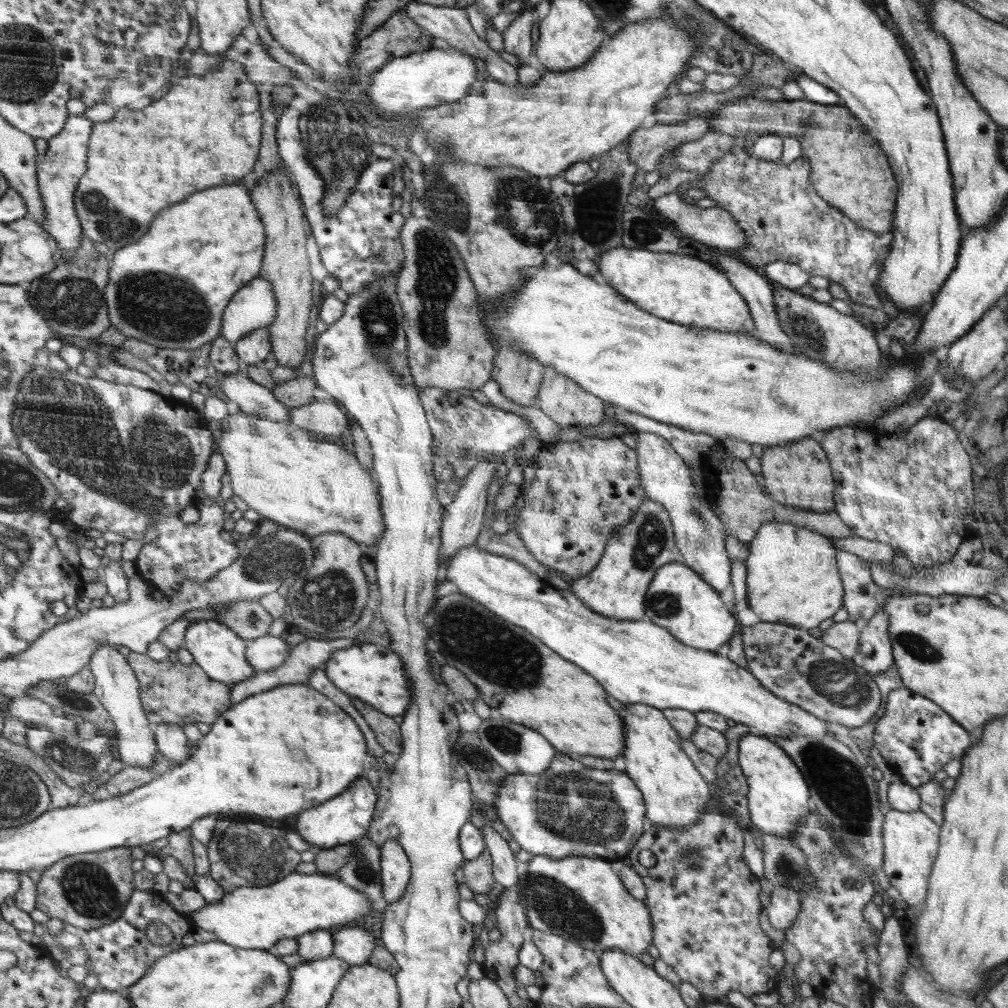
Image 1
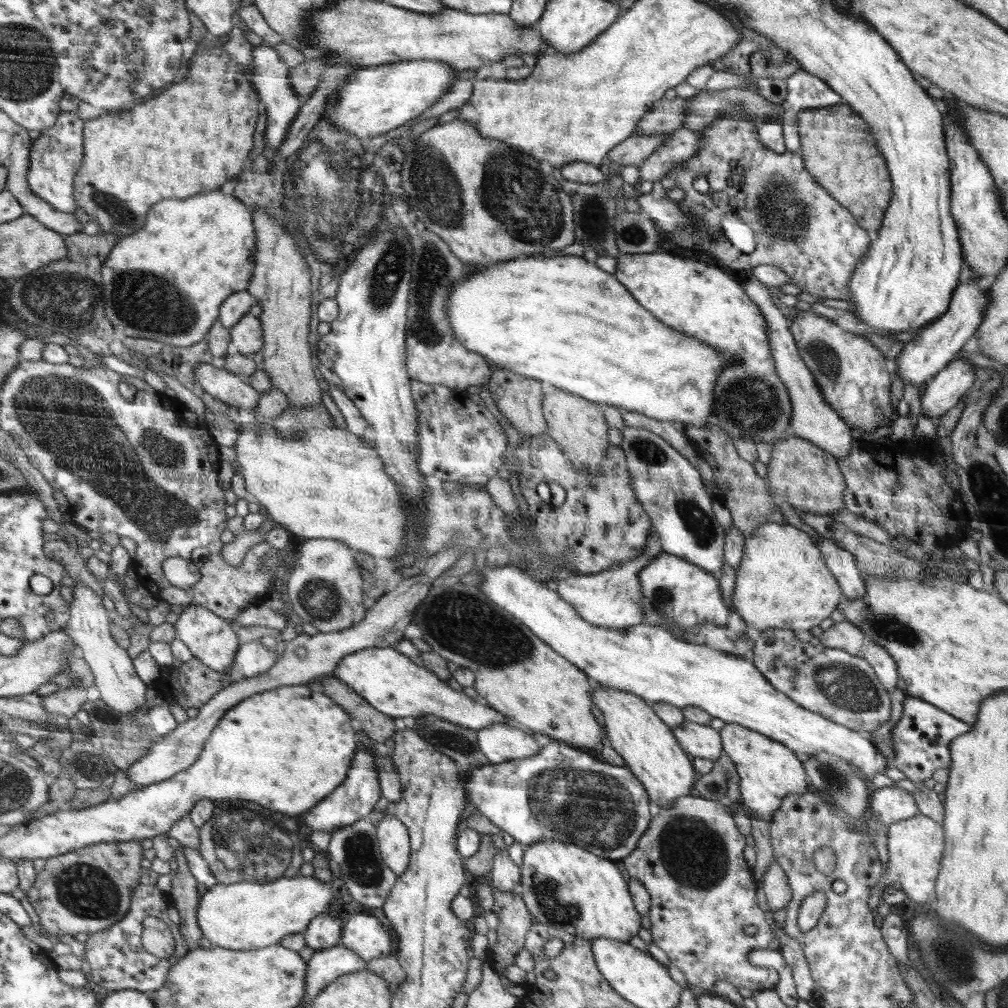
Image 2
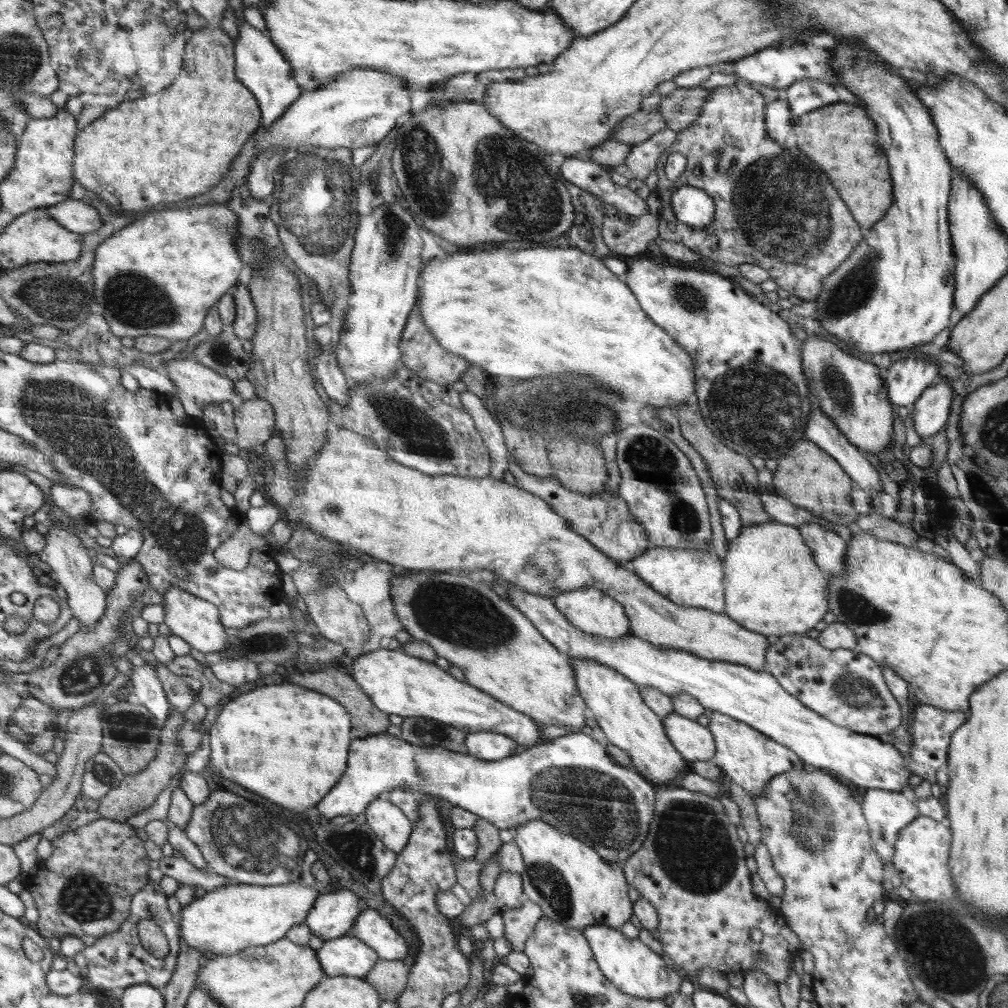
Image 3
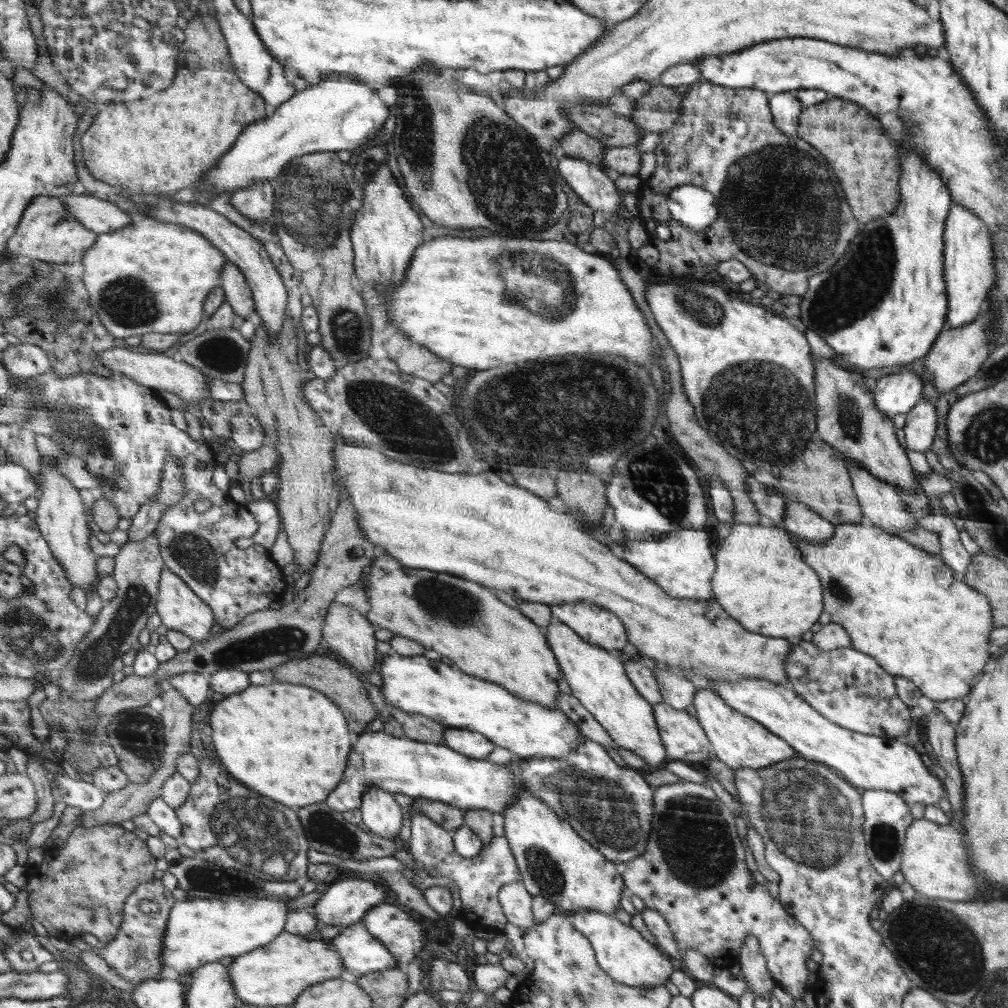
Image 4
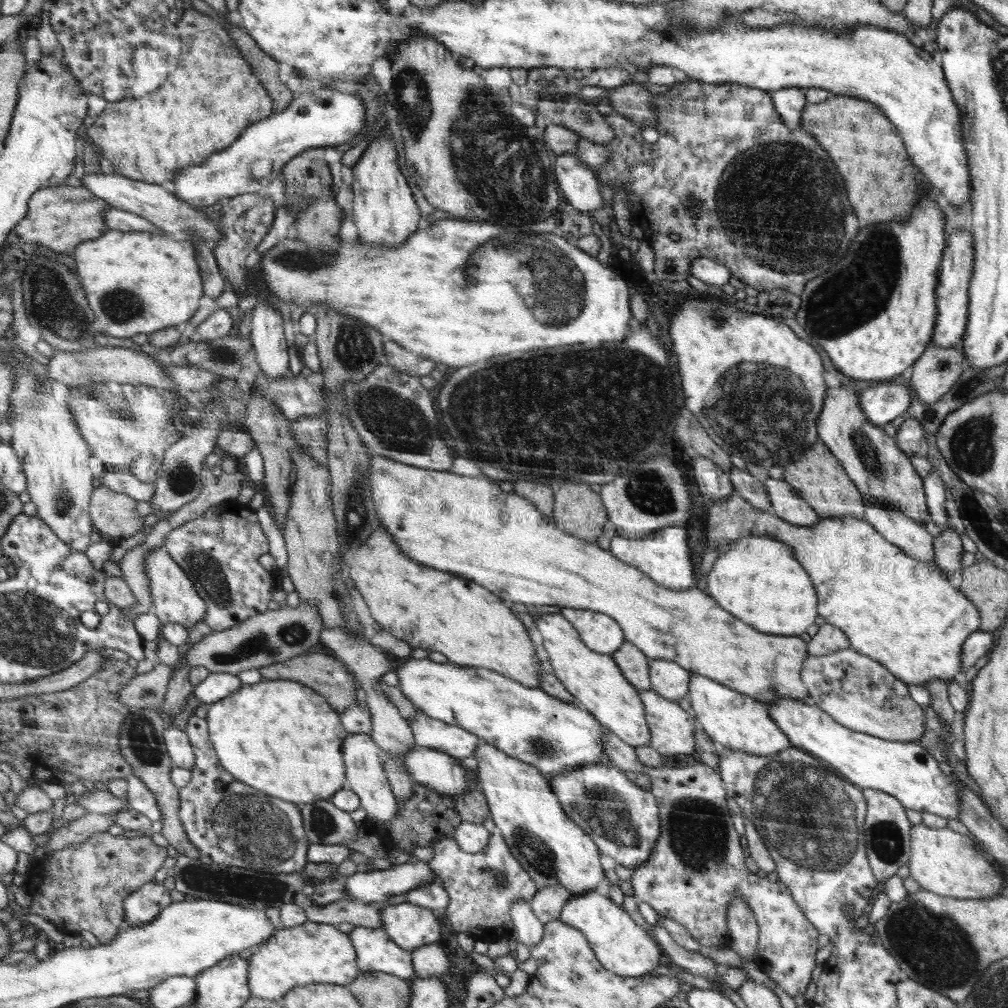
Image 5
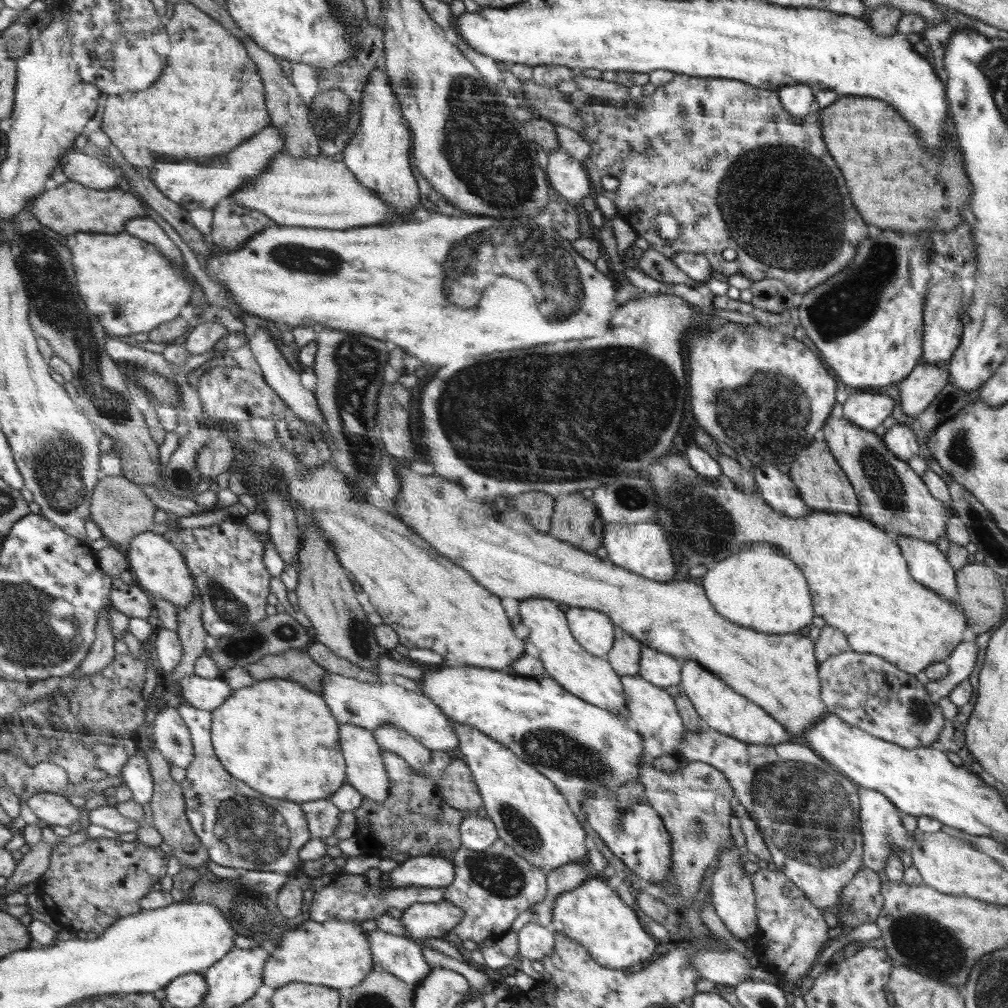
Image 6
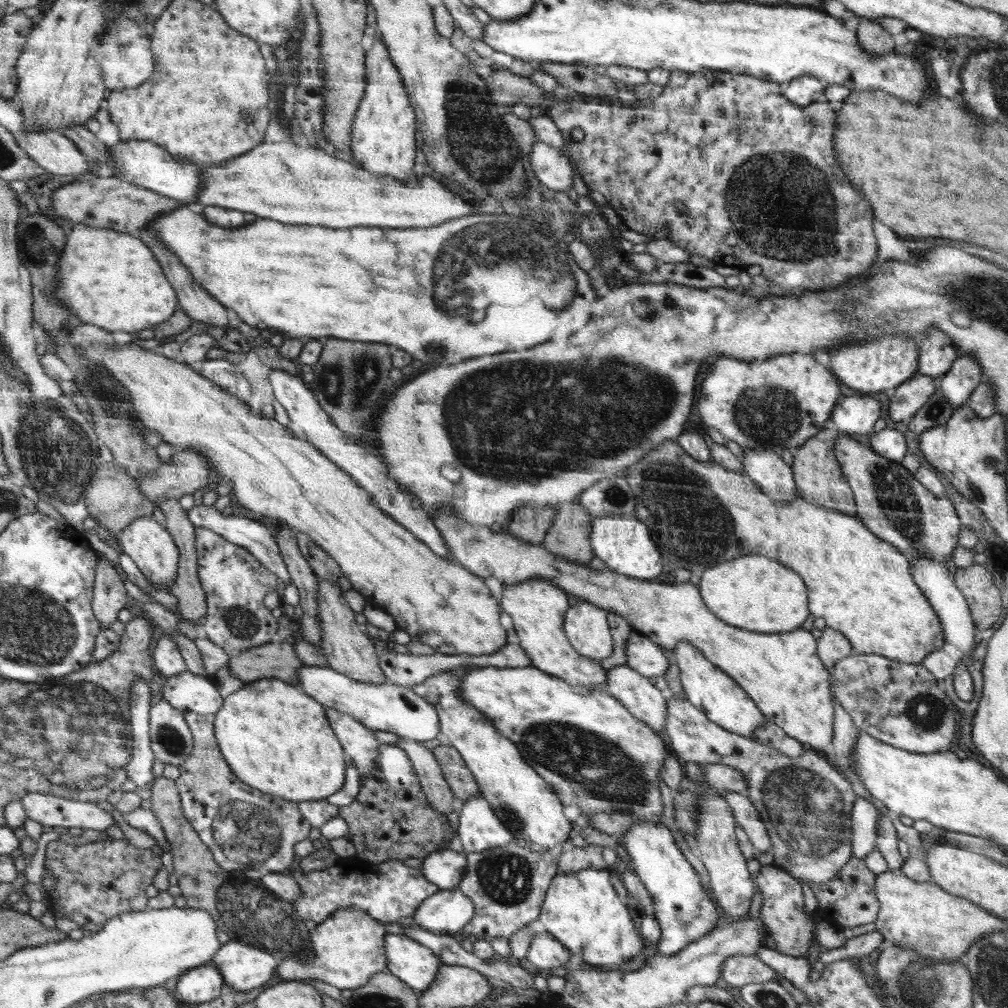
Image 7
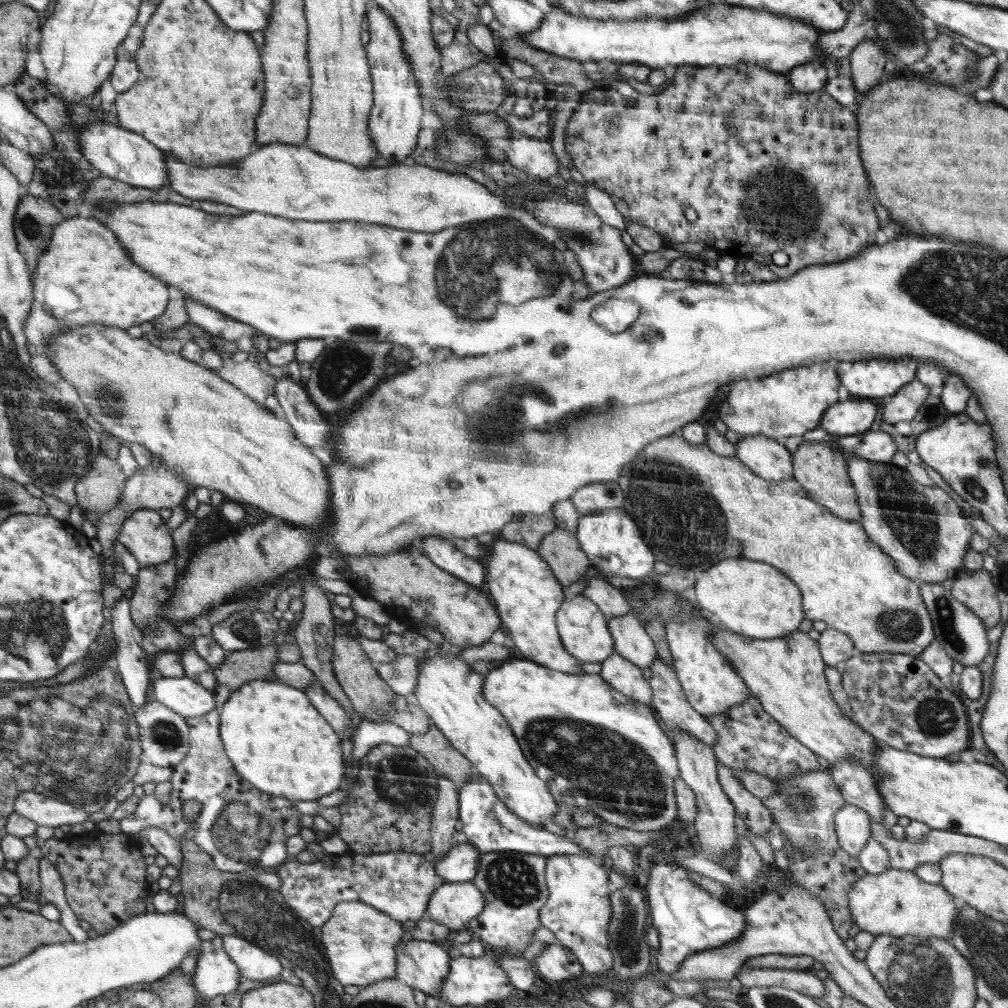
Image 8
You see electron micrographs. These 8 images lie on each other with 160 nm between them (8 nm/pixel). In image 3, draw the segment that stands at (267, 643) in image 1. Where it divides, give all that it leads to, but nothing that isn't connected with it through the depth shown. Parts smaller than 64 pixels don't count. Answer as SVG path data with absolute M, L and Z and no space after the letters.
M228 658L223 661L212 662L209 667L212 668L214 676L220 682L227 682L233 686L240 686L246 682L252 682L259 678L258 666L249 658Z

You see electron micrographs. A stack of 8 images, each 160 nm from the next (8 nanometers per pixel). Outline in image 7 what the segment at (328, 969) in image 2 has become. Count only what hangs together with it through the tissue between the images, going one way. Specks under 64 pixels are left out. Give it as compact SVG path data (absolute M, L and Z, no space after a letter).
M387 934L387 972L414 990L425 991L438 975L442 960L426 945L400 934Z

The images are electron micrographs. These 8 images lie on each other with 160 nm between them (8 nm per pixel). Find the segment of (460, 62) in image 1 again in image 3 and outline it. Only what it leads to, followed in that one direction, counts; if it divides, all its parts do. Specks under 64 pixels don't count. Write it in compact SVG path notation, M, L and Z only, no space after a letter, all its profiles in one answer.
M359 69L340 74L330 84L302 94L286 109L278 121L267 128L269 141L257 137L255 156L263 150L285 148L286 151L305 144L324 148L362 148L378 144L396 129L398 118L413 112L408 80L403 76L372 69Z

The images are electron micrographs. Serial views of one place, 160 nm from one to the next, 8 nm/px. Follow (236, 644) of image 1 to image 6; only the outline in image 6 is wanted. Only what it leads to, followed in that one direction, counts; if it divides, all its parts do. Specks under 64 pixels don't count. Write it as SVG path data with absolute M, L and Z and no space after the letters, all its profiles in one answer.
M156 529L143 532L132 539L129 547L130 571L136 581L158 600L170 600L177 610L195 602L197 589L178 545L166 540Z

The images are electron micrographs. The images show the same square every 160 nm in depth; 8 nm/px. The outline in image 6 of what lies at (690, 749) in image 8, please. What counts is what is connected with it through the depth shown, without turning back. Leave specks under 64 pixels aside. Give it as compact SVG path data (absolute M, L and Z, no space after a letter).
M731 848L724 851L720 859L720 864L716 868L716 872L712 876L711 885L711 902L714 905L716 914L724 923L728 931L742 942L746 942L752 936L756 936L756 901L754 900L754 891L750 878L746 876L746 872L742 870L740 856L742 851L748 851L746 848Z

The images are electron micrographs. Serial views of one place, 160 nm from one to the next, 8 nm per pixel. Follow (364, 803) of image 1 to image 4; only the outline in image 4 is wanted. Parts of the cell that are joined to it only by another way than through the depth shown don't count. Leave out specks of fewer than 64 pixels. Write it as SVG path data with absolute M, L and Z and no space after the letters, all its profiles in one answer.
M384 731L362 733L357 737L356 752L352 752L352 760L348 760L348 776L343 776L344 784L335 788L336 792L332 792L332 796L328 796L328 800L324 802L328 808L340 813L360 809L363 796L368 792L367 788L375 786L393 795L403 794L414 799L420 797L443 801L466 810L488 810L492 814L502 814L520 798L522 792L528 792L554 809L560 820L566 821L580 837L599 849L608 860L626 864L630 860L637 860L646 849L651 830L652 788L634 770L620 768L602 747L598 741L585 738L574 752L560 758L531 756L513 758L510 763L496 764L487 759L468 757L444 744L417 741L404 735L392 736Z

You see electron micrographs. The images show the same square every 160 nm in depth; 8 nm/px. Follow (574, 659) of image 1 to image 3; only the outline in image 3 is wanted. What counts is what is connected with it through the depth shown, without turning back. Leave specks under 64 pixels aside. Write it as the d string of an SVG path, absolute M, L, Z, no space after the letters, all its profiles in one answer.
M512 584L508 594L512 598L512 606L523 612L560 652L567 652L570 657L596 661L616 669L640 688L652 687L668 696L688 693L697 698L705 709L744 721L772 740L787 745L799 755L806 767L829 770L864 791L876 788L898 792L906 790L904 786L912 776L911 769L908 769L906 776L906 762L892 742L880 742L872 735L854 732L820 716L820 713L792 696L775 676L764 669L751 669L747 665L722 660L706 660L695 653L675 648L657 648L651 641L632 634L617 639L594 635L576 628L555 607L550 597L530 593L516 584Z

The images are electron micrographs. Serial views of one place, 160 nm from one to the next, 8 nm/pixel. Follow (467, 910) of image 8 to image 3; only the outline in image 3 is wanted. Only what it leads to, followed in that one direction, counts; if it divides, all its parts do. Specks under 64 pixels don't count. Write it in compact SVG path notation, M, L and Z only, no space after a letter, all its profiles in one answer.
M377 908L361 912L349 934L374 949L380 959L402 961L408 954L404 938L378 914Z

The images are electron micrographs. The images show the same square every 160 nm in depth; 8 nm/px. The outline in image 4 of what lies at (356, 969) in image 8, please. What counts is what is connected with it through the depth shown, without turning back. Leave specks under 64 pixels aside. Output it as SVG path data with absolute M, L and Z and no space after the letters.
M285 930L267 946L235 957L227 969L241 1003L277 1007L291 1006L308 987L330 979L340 979L340 974L345 970L343 960L331 940L319 937L317 930L306 936Z

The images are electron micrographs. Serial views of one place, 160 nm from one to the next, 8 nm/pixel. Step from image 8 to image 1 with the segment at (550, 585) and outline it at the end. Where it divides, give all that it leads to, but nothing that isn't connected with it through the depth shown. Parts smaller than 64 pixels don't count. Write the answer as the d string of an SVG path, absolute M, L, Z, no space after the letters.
M627 703L624 708L624 725L626 725L626 750L624 750L624 770L635 781L643 794L644 804L647 805L647 818L652 820L654 827L671 828L675 831L695 827L708 812L710 788L704 782L702 774L696 772L692 766L691 757L684 754L680 748L679 734L667 718L662 716L663 711L645 704Z

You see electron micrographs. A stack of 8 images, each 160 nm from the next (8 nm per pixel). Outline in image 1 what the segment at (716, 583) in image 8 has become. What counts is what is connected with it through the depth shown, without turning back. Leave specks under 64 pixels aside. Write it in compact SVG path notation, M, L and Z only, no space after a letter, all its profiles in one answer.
M769 522L759 527L756 536L749 543L751 552L745 560L747 603L762 622L816 628L822 620L832 618L842 606L842 581L836 566L838 549L832 545L829 537L789 522Z

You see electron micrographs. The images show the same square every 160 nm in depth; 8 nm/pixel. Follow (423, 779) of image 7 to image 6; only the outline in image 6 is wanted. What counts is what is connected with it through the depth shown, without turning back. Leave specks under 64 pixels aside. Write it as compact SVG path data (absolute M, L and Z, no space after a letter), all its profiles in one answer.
M385 724L374 730L373 735L382 752L395 752L411 764L420 776L425 776L422 770L430 764L431 749L420 744L411 733L404 732L404 729L398 728L395 724Z

